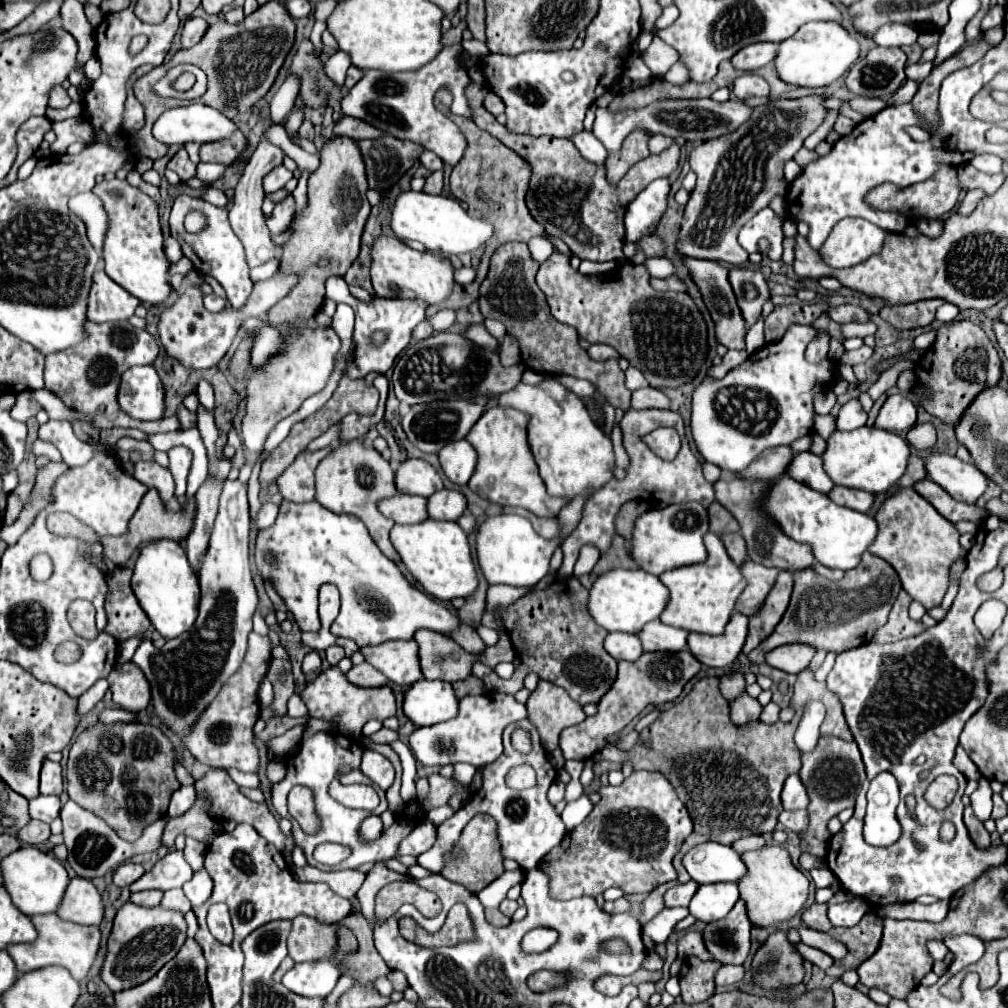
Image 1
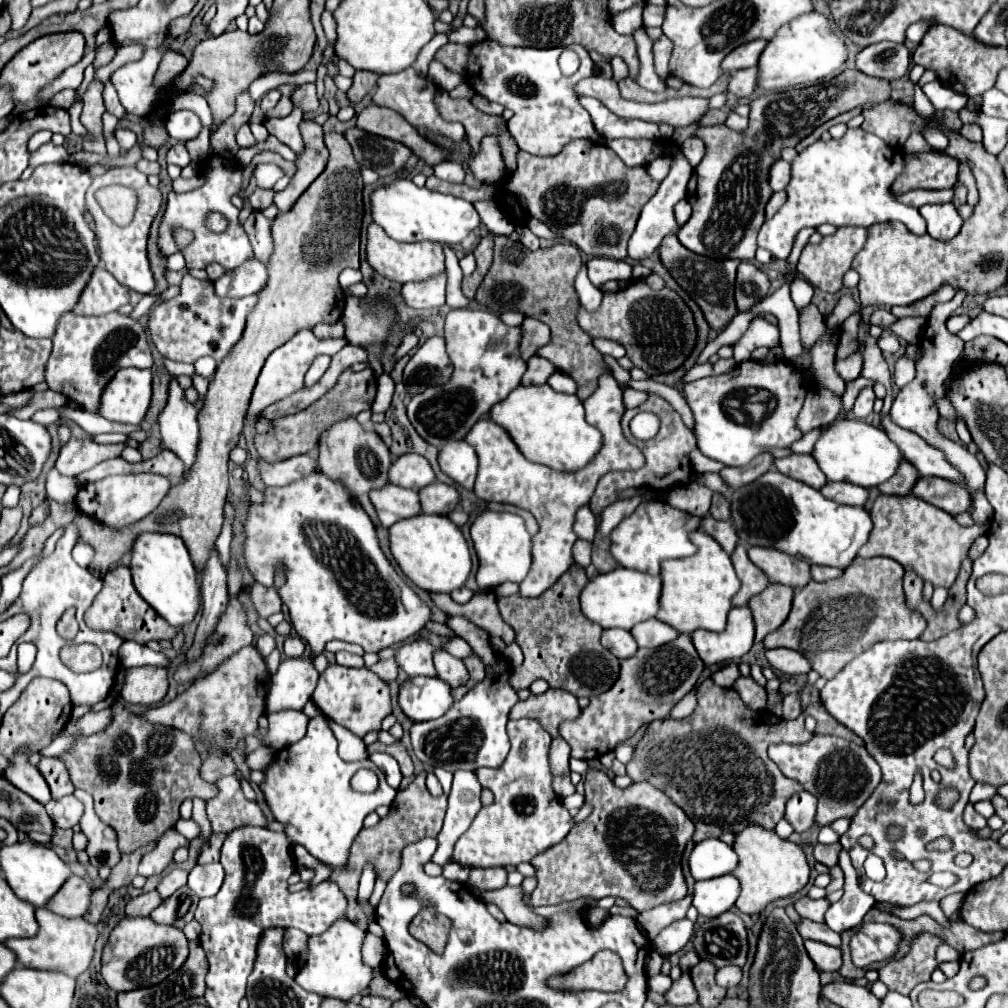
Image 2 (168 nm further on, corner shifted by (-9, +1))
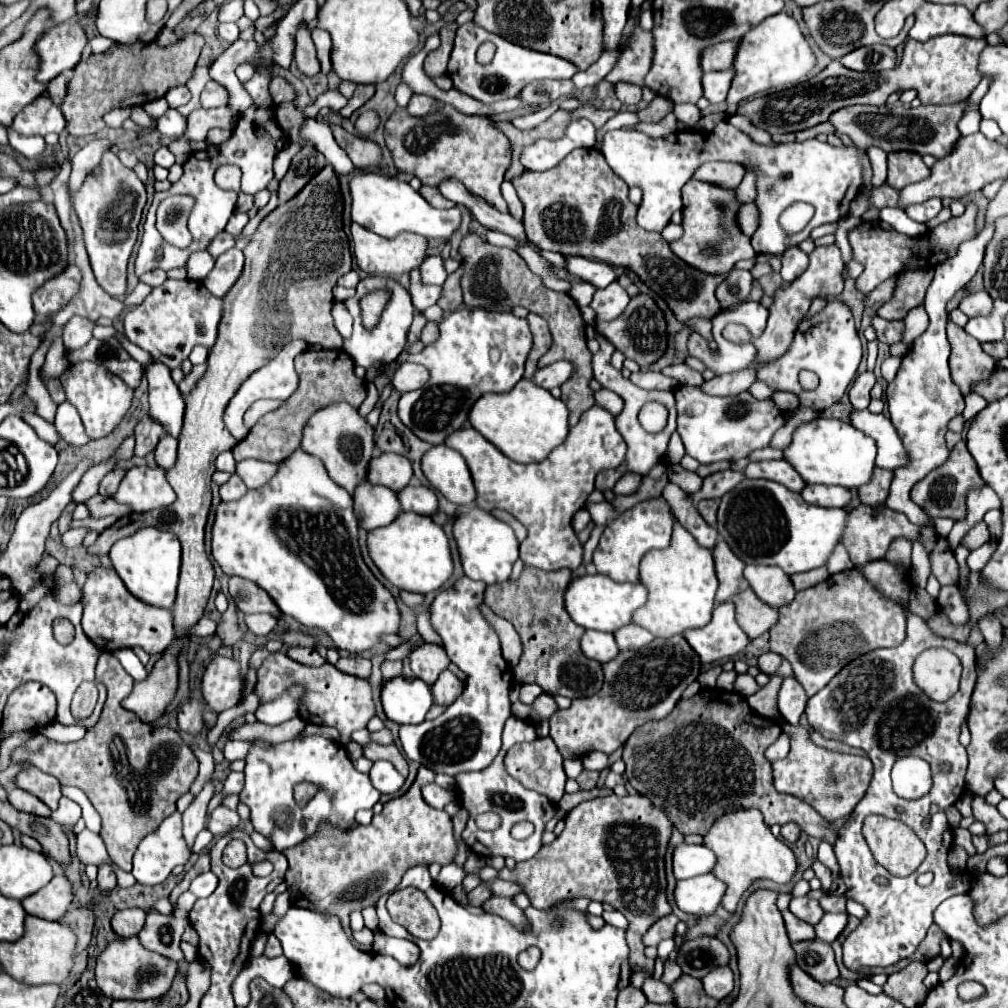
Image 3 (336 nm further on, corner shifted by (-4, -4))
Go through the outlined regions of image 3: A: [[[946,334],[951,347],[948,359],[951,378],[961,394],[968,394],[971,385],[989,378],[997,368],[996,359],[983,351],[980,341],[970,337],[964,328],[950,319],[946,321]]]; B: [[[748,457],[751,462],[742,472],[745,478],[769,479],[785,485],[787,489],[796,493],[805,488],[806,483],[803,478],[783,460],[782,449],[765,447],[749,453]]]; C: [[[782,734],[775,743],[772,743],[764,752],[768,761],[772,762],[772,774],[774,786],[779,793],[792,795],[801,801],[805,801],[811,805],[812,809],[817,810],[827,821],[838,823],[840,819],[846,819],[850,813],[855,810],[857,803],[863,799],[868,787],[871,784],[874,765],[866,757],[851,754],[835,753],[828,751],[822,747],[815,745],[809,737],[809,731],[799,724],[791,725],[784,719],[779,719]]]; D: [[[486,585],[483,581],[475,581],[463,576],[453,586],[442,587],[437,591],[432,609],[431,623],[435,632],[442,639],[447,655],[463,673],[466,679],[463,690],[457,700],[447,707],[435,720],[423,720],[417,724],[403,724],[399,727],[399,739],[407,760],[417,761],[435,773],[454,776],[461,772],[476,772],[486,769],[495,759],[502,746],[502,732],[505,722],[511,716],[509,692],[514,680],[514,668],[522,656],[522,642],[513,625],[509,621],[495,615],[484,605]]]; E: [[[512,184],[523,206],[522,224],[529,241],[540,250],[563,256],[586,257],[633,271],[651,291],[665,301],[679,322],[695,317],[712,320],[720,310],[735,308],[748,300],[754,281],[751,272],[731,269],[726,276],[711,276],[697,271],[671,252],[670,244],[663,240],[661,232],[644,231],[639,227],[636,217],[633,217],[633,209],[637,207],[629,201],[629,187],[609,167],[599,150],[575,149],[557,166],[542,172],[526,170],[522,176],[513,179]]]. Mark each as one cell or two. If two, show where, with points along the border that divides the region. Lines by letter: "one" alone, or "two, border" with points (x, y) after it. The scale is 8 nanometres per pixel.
A: one
B: two, border (782, 458), (766, 459), (751, 462)
C: two, border (782, 732), (789, 740), (788, 753), (772, 762)
D: two, border (483, 603), (481, 605), (482, 614), (498, 634), (502, 657), (513, 668)
E: two, border (724, 276), (715, 289), (715, 298), (720, 309)

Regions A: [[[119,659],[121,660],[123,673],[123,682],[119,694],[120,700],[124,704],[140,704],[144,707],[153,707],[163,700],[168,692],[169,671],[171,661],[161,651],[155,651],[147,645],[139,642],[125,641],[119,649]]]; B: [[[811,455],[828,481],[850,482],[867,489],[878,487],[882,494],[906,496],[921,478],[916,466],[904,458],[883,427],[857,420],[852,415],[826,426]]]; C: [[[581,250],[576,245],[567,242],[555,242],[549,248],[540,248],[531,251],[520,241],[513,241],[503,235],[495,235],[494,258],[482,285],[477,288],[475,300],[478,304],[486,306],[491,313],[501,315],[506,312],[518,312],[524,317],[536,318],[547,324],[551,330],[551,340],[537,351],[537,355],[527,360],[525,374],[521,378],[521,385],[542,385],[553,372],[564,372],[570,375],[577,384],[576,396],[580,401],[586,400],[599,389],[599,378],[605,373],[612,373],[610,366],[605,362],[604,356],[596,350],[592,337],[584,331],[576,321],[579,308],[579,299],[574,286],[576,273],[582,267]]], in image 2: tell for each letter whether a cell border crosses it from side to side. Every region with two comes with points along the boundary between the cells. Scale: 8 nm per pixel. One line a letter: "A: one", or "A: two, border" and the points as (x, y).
A: two, border (125, 669), (146, 664), (167, 669)
B: two, border (904, 458), (895, 474), (877, 486)
C: two, border (536, 355), (547, 359), (557, 370)

